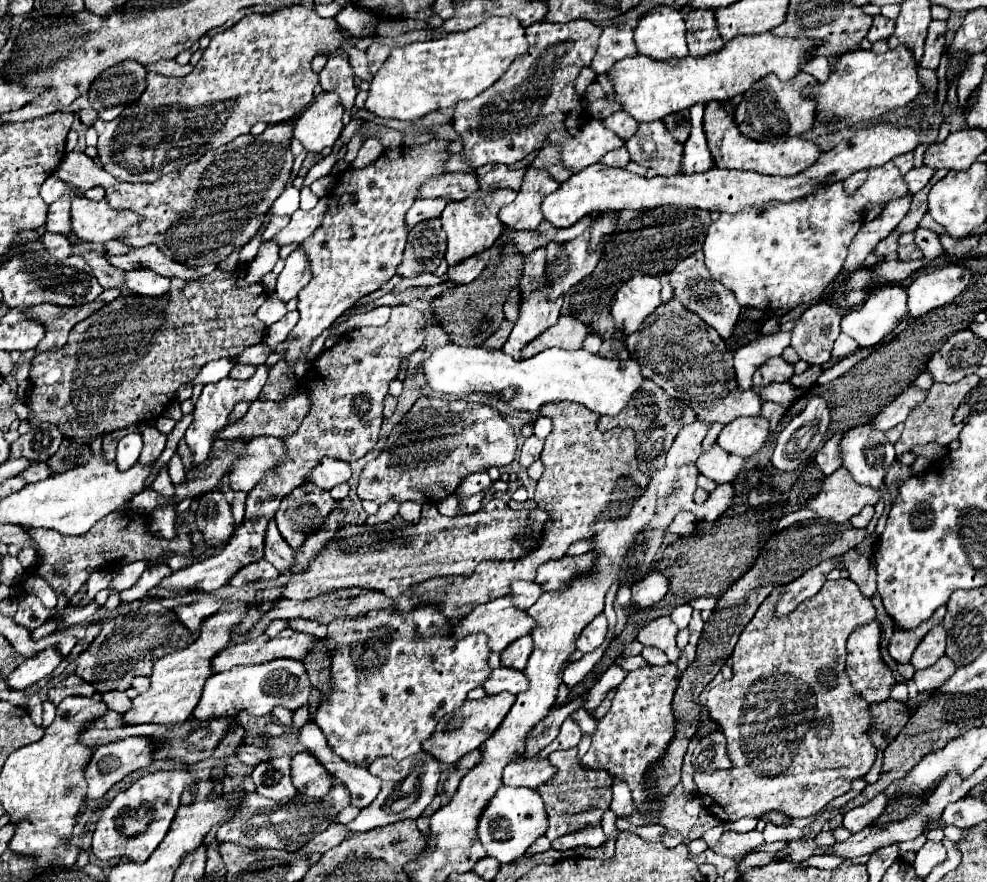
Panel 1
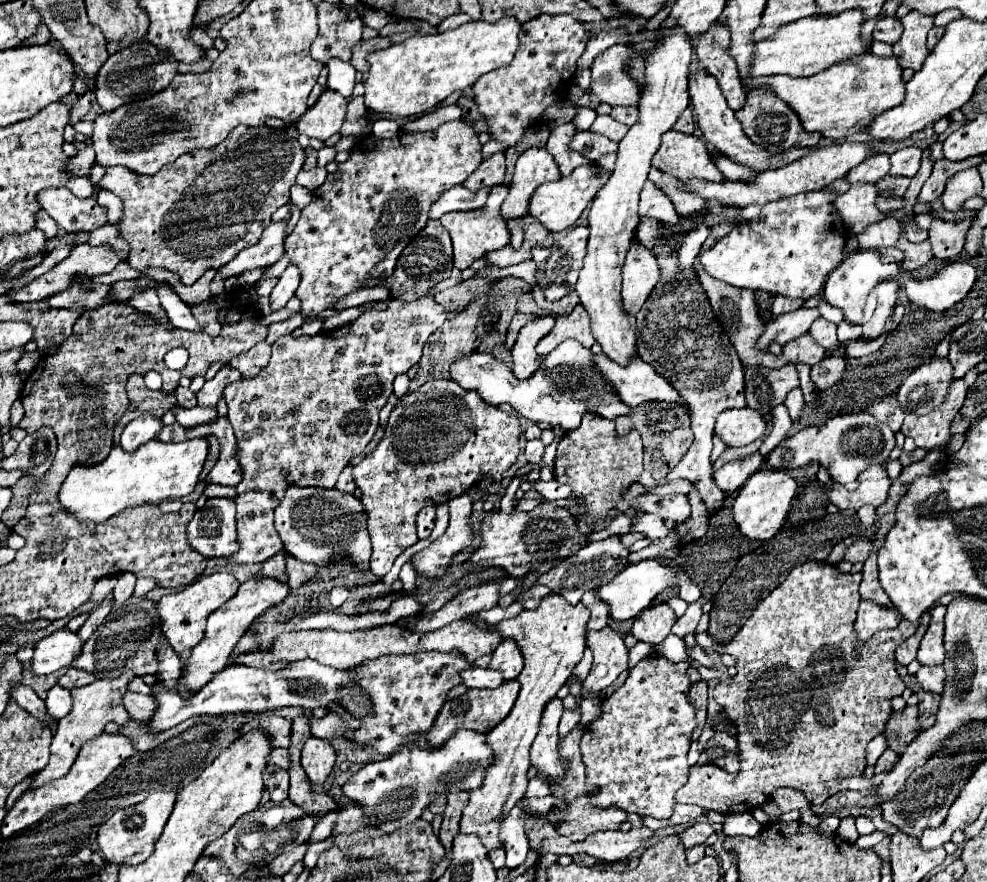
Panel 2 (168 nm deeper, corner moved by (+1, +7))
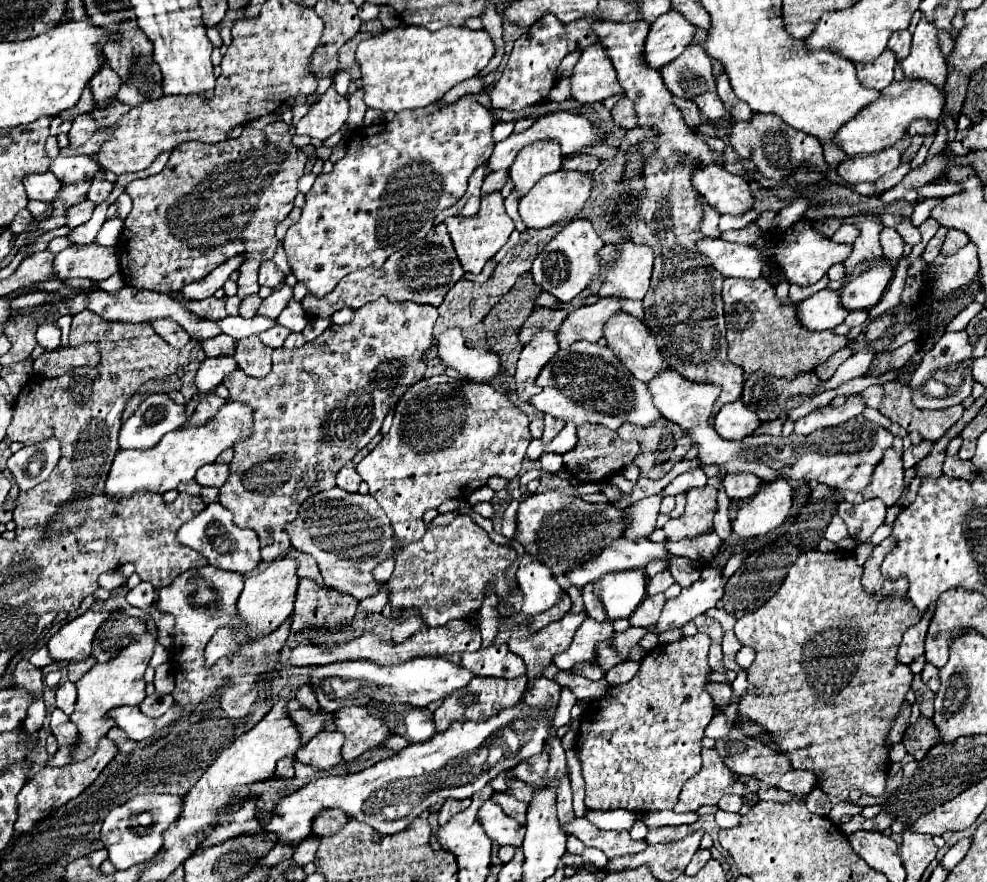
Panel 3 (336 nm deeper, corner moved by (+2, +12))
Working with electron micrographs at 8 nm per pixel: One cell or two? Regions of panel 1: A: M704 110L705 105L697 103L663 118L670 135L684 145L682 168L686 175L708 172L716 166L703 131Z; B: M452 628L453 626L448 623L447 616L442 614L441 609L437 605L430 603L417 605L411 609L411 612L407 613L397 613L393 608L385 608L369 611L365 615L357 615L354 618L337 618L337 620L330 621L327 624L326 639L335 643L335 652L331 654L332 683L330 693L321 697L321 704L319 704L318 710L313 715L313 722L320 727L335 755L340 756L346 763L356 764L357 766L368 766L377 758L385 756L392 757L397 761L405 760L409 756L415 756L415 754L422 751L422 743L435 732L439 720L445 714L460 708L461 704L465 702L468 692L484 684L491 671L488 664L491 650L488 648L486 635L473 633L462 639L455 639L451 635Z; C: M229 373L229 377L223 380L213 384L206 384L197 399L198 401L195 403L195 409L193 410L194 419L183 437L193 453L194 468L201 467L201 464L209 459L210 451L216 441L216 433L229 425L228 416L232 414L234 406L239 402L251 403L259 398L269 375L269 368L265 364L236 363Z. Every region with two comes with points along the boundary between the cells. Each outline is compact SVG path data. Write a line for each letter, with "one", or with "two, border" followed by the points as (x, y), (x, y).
A: two, border (689, 109), (690, 132), (683, 144)
B: one
C: two, border (258, 365), (253, 374), (246, 379), (238, 380), (228, 377)

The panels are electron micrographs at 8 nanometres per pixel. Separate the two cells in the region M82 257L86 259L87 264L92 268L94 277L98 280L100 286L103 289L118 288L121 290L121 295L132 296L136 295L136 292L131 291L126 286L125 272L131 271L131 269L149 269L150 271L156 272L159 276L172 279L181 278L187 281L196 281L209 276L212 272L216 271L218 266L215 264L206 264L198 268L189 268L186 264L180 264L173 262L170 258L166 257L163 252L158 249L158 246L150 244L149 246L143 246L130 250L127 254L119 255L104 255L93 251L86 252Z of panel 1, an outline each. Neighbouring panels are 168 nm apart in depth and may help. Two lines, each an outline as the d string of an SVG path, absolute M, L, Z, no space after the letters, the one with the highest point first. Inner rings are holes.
M150 244L130 250L127 254L105 255L107 261L118 271L129 272L131 269L149 269L159 276L172 279L181 278L187 281L196 281L209 276L218 266L206 264L198 268L189 268L186 264L173 262L166 257L158 246Z
M88 250L82 257L86 259L87 264L92 268L94 277L103 289L118 288L118 290L121 290L121 295L136 295L136 292L131 291L126 286L125 272L113 268L105 255Z

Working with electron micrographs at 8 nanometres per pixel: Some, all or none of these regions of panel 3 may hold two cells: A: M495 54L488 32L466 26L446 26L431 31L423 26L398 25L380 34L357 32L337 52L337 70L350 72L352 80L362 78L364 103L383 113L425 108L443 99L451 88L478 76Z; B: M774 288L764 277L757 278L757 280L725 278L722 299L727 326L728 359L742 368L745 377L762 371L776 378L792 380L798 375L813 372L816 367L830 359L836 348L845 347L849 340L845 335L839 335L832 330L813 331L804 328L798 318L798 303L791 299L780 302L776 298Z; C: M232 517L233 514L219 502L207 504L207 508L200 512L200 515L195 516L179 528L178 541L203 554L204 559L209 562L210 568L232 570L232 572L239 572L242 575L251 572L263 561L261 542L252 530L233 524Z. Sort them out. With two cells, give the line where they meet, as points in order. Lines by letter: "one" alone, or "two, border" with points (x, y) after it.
A: two, border (369, 37), (363, 39), (355, 47), (354, 62), (359, 68), (361, 76)
B: one
C: one

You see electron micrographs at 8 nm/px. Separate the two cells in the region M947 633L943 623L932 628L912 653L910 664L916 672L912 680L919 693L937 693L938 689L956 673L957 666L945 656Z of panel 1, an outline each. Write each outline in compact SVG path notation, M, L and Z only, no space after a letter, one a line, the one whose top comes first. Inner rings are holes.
M943 623L932 628L917 645L916 651L912 653L910 664L914 669L921 670L936 664L938 659L945 655L947 645L947 633Z
M942 656L929 668L916 670L912 680L916 682L919 693L937 693L938 689L956 673L957 666L948 656Z

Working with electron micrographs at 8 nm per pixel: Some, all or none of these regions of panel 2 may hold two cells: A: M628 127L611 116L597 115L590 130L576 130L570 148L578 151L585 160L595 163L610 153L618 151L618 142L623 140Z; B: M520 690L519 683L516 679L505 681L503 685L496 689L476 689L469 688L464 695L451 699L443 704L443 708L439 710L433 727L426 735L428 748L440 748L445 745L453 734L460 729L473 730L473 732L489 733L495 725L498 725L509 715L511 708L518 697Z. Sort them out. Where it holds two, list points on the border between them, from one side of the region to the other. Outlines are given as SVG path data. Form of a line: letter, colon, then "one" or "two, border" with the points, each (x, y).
A: two, border (589, 132), (604, 134), (617, 142)
B: one

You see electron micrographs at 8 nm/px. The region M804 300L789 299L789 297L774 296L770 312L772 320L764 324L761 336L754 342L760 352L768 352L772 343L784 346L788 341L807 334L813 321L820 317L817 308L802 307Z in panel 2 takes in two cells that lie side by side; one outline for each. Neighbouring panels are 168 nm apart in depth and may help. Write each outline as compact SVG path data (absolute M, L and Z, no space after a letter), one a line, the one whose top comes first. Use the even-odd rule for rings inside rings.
M774 296L770 312L772 312L773 317L776 317L784 313L795 311L796 309L801 308L803 304L804 300L794 300L789 299L789 297Z
M804 307L773 317L764 324L761 336L754 342L755 347L760 349L760 352L768 352L768 348L774 342L784 346L788 341L807 334L811 324L818 317L820 313L817 308Z

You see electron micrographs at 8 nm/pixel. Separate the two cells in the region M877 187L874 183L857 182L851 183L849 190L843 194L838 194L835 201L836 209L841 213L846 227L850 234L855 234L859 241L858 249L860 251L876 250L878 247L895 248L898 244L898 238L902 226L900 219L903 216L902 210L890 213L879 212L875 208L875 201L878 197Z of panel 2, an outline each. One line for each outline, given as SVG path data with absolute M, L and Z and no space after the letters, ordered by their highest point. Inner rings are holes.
M864 181L851 183L849 190L838 194L835 201L836 209L841 213L850 234L860 233L869 224L885 219L888 214L898 220L902 218L902 210L890 213L879 212L875 208L878 194L874 183L865 183Z
M888 214L885 219L869 224L856 233L860 251L876 250L878 247L895 248L902 226L900 220Z

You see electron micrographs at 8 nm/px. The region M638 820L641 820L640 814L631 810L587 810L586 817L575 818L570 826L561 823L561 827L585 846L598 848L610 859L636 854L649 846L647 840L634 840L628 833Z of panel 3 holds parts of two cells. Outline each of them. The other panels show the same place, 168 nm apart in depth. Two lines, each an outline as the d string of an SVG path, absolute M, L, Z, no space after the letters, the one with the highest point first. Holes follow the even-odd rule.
M587 810L586 817L598 828L630 832L631 828L641 820L640 814L631 810Z
M585 817L575 818L570 826L561 823L561 827L567 834L574 834L576 838L584 842L585 846L598 848L609 859L625 854L636 854L649 846L645 839L634 840L626 831L598 828Z

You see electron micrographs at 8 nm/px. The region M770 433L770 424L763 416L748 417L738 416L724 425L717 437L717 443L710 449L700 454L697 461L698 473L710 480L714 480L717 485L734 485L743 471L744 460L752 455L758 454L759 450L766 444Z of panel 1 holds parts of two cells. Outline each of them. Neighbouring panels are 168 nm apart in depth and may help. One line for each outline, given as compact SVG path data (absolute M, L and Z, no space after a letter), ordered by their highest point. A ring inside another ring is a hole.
M738 416L724 425L717 437L717 444L729 454L747 459L758 454L766 444L769 433L769 421L763 416Z
M715 443L708 451L700 454L697 461L698 473L714 480L717 485L734 485L743 472L744 460L741 456L725 452Z

